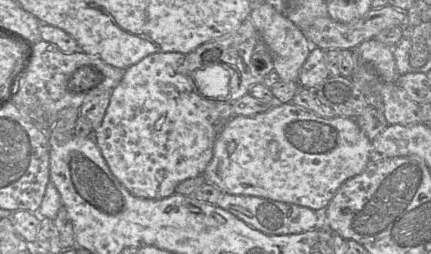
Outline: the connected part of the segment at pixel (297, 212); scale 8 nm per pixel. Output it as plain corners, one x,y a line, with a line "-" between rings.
222,194
216,205
266,235
289,235
321,226
321,214
308,207
250,195

